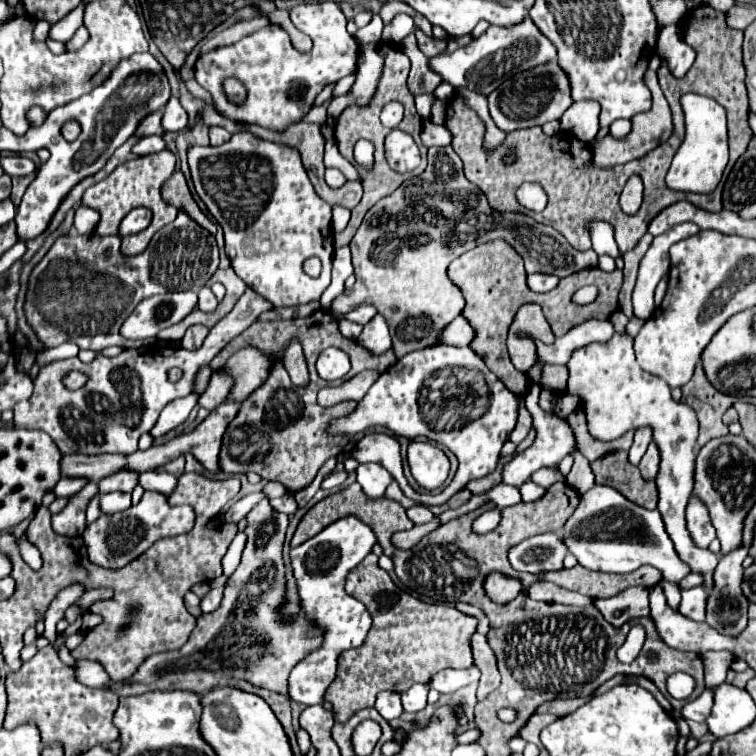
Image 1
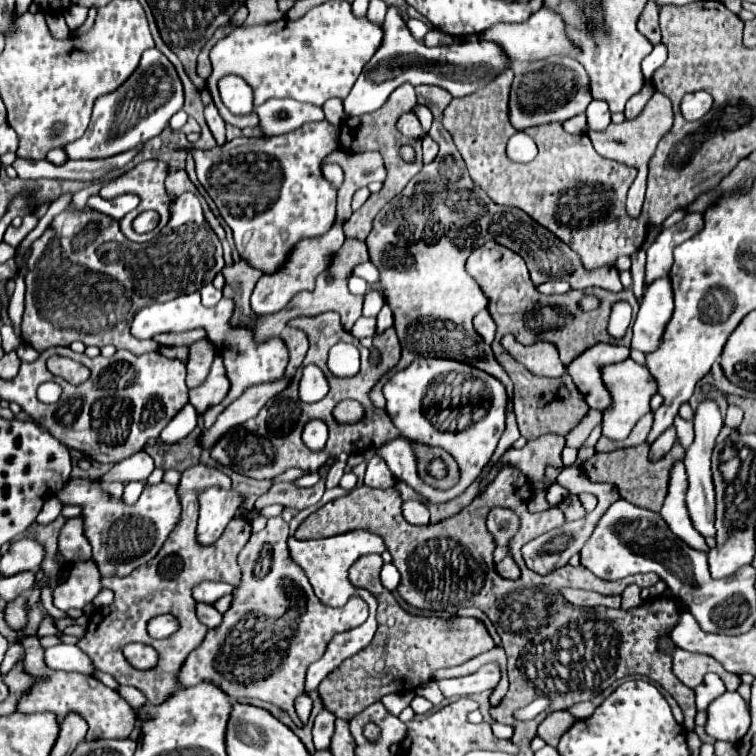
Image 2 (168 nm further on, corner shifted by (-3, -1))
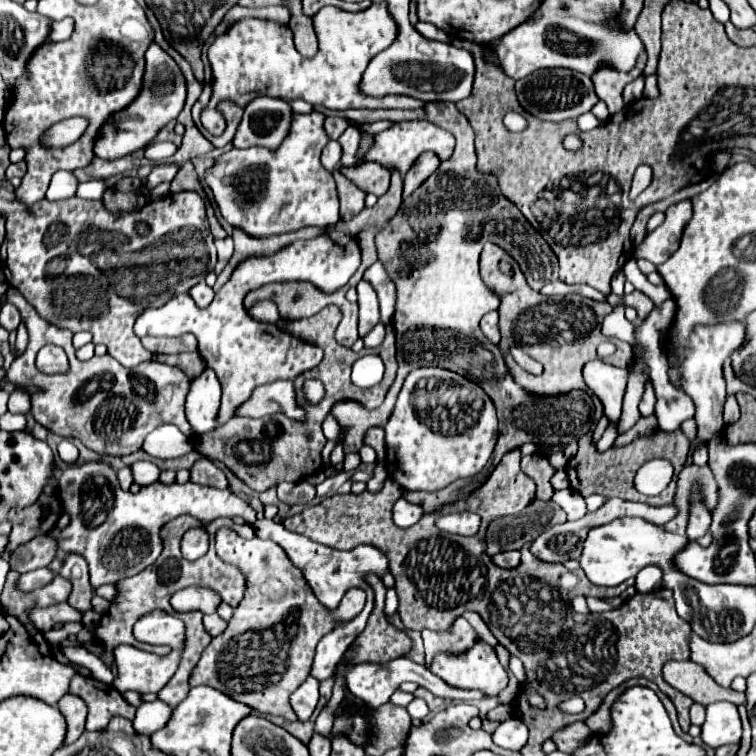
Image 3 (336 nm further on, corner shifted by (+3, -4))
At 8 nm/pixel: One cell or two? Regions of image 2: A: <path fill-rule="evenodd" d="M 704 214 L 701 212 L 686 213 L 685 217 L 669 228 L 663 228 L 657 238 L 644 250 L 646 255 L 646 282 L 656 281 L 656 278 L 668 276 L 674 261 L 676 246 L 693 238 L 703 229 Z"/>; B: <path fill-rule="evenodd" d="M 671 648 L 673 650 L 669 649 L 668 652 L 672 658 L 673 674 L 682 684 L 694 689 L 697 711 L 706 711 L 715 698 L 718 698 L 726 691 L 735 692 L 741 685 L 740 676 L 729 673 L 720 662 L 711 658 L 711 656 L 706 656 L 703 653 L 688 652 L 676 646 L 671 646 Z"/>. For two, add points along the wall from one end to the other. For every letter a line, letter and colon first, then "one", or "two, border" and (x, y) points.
A: one
B: two, border (694, 689), (709, 673), (713, 673), (722, 681), (726, 690)

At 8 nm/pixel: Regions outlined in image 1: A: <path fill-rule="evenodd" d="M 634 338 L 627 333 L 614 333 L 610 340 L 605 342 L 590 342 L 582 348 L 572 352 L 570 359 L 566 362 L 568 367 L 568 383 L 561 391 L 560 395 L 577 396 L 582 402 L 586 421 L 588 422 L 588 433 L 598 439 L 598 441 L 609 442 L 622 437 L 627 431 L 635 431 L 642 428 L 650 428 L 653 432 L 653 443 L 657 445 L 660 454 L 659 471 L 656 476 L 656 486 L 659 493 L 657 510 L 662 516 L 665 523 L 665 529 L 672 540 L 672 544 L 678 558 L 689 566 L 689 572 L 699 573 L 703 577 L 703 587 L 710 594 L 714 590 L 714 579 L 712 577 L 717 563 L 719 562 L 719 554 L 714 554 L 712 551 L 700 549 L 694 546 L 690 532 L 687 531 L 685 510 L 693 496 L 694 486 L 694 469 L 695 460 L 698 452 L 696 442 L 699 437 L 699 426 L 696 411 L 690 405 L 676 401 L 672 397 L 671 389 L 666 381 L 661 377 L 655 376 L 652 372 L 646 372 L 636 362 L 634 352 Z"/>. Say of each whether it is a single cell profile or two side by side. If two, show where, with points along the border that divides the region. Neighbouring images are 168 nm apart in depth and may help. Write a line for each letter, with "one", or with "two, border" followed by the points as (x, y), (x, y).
A: one

